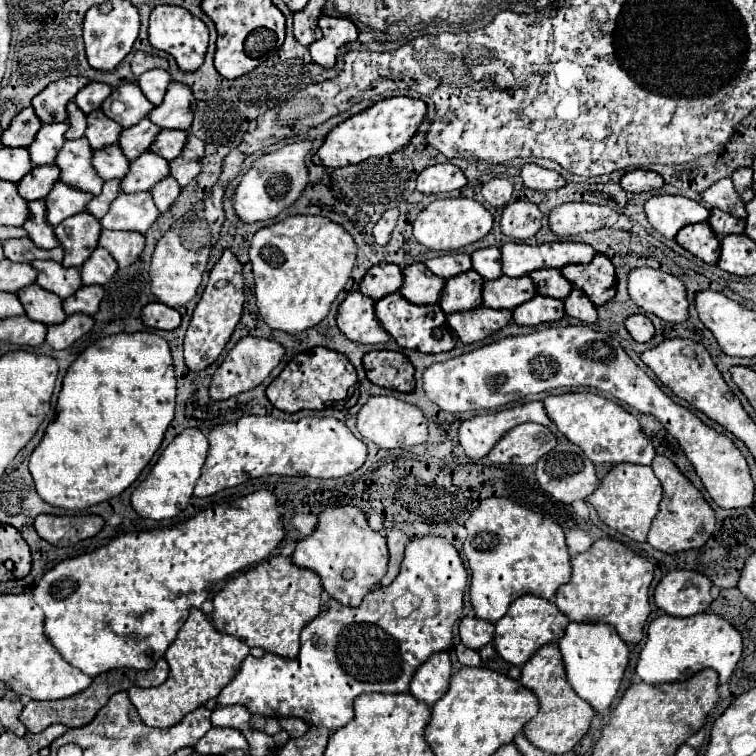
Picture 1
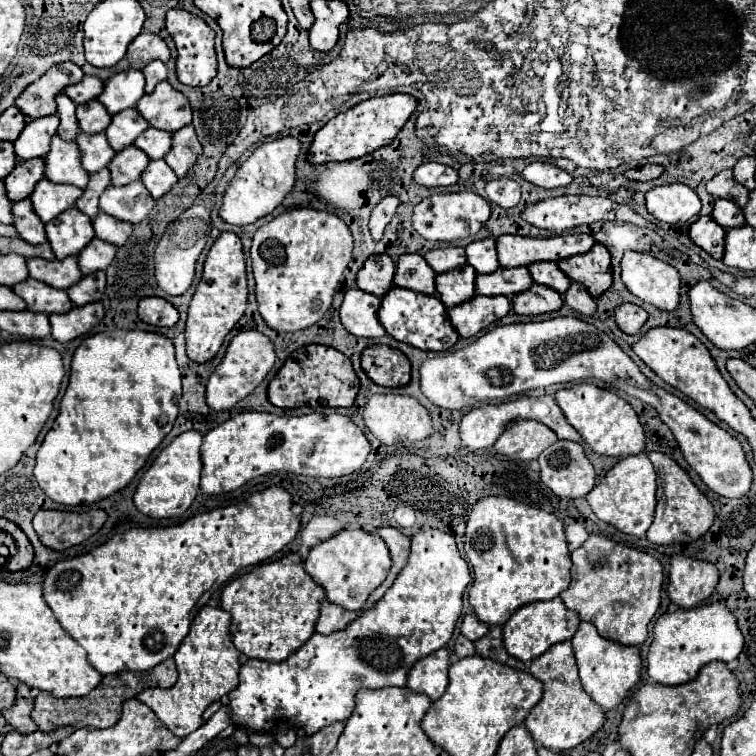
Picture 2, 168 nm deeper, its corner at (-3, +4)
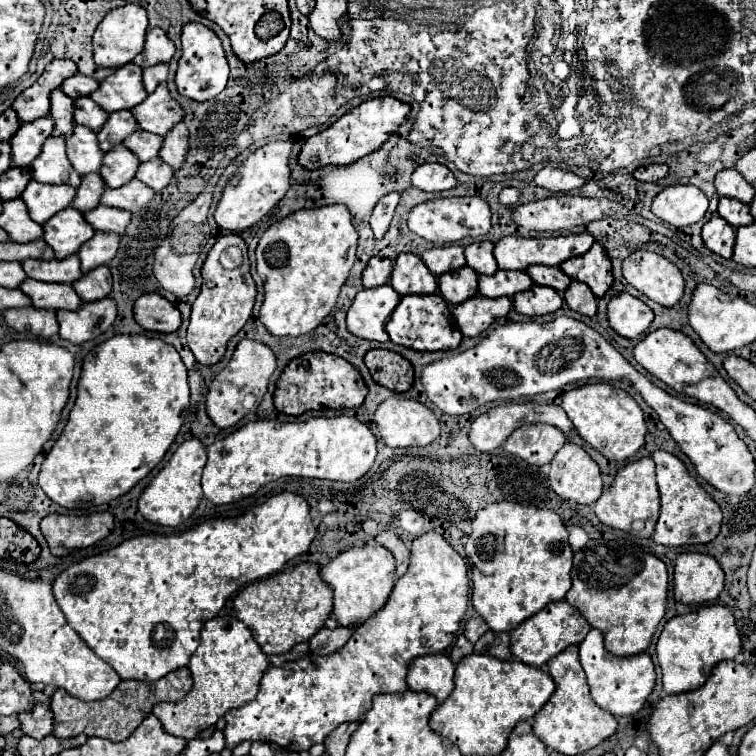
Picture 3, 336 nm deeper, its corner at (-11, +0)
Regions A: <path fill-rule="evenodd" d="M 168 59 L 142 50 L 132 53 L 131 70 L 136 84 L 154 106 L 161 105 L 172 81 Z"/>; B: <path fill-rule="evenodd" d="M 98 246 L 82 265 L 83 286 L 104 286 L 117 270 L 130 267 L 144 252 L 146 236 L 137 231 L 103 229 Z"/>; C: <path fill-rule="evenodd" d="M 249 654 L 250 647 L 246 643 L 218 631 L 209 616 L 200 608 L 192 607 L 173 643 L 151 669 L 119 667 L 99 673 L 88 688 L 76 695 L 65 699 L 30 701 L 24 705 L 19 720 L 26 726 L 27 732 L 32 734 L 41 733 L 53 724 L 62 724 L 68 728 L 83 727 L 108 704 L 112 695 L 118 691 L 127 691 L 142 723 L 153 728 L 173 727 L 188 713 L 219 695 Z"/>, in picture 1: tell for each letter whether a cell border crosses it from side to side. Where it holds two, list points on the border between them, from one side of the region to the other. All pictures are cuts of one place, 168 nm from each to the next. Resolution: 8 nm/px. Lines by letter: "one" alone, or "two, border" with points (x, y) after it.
A: two, border (168, 71), (159, 67), (150, 68), (142, 72), (135, 79)
B: two, border (99, 247), (101, 246), (115, 260), (119, 268)
C: two, border (164, 657), (168, 666), (168, 674), (160, 684), (146, 687), (135, 685), (127, 692)

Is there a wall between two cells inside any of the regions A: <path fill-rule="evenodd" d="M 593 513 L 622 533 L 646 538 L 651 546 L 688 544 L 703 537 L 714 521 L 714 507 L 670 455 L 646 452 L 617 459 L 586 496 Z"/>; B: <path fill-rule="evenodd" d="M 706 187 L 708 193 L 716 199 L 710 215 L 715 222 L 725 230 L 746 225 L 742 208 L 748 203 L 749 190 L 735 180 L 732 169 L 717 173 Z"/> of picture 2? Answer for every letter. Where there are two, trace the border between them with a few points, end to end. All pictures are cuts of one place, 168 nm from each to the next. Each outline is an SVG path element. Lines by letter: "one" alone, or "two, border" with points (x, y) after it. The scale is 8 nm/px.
A: two, border (646, 453), (656, 475), (656, 505), (652, 521), (645, 531), (646, 537)
B: two, border (716, 199), (720, 197), (728, 198), (741, 208)

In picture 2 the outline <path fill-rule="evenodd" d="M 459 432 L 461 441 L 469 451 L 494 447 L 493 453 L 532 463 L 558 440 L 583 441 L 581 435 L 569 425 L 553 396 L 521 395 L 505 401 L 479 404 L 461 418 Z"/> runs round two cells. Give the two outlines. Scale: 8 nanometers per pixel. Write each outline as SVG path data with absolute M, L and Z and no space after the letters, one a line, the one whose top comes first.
M525 395L512 397L512 399L506 399L505 401L482 403L473 409L471 408L461 418L459 425L460 439L469 451L483 451L483 449L494 447L495 441L503 434L506 427L518 422L518 420L539 421L539 423L546 425L551 431L555 432L558 440L569 440L576 443L583 441L581 435L569 425L553 396L528 397Z
M518 420L506 427L495 441L493 453L518 461L535 463L539 455L557 441L555 432L539 421Z

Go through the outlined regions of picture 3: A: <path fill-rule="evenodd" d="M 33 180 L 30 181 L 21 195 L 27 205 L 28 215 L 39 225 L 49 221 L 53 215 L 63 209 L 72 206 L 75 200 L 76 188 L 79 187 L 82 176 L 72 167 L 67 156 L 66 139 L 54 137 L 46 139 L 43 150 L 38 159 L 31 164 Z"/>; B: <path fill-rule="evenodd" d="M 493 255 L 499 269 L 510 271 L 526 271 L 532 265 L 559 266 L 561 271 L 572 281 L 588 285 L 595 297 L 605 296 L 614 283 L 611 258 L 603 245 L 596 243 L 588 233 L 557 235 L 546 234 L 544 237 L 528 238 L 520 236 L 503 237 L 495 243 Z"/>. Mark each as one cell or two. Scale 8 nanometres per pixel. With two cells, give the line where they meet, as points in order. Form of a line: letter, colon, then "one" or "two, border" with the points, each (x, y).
A: two, border (33, 180), (53, 184), (66, 184), (75, 188)
B: two, border (595, 242), (584, 254), (569, 258), (557, 265)

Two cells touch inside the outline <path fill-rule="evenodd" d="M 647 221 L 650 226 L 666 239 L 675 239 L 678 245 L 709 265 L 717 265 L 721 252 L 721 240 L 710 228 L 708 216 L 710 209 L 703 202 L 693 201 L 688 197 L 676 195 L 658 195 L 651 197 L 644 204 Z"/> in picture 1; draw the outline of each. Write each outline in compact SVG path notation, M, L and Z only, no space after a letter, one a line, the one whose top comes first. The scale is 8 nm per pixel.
M658 195L644 204L650 226L666 239L675 239L680 229L707 222L710 209L703 202L676 195Z
M708 222L683 227L675 235L678 245L709 265L717 265L721 252L721 240Z

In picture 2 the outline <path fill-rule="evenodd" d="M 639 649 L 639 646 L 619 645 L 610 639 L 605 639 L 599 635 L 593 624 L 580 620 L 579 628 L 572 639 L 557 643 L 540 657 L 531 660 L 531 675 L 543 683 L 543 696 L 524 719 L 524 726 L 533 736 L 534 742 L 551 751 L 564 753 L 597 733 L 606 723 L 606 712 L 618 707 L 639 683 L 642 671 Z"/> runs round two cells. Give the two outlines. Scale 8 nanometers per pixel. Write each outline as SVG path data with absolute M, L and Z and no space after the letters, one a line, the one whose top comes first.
M580 620L577 632L570 639L580 683L585 693L602 707L604 712L613 710L631 693L641 679L642 662L639 646L625 646L614 643L599 635L597 629L588 621Z
M570 640L557 643L540 657L531 660L530 673L543 683L543 696L541 696L539 703L532 707L532 711L524 719L524 726L529 730L537 745L541 744L543 747L551 749L551 751L564 753L566 750L574 749L574 747L577 747L586 739L590 739L606 723L606 712L583 690Z

